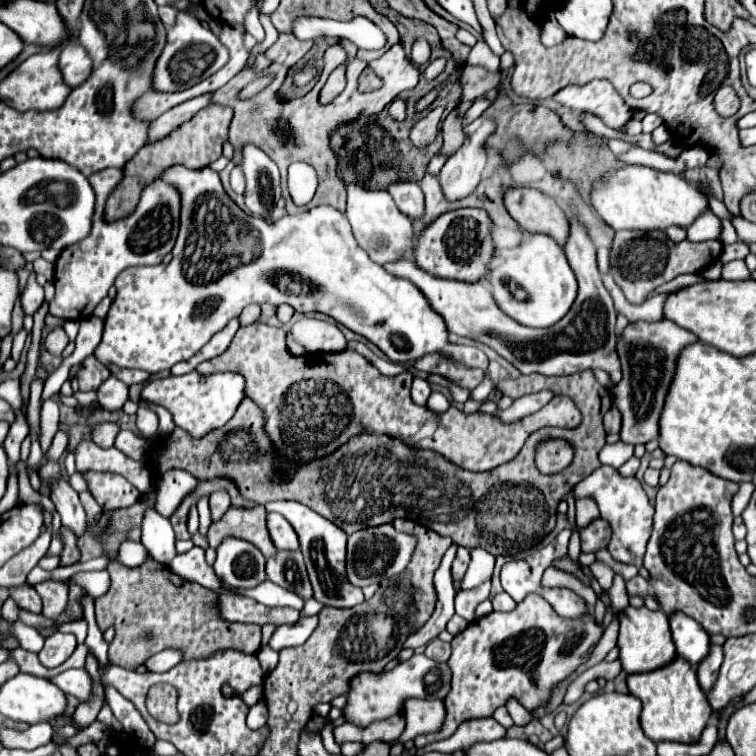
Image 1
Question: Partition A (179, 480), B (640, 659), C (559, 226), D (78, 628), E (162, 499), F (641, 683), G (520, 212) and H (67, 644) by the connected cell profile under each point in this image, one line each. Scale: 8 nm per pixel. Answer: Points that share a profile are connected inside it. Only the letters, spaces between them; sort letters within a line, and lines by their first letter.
A E
B
C G
D
F
H

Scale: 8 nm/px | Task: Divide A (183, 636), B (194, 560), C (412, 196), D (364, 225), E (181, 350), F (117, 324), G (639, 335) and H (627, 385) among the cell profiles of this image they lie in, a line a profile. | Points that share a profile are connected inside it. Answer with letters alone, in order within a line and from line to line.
A
B
C
D
E F
G H

